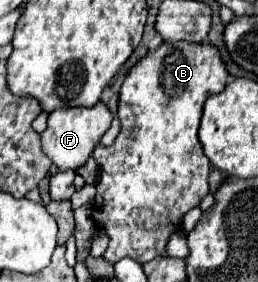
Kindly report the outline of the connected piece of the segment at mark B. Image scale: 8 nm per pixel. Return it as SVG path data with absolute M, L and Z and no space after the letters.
M188 41L158 45L156 51L146 53L128 71L120 87L118 101L118 119L122 129L110 147L96 147L92 153L100 167L92 219L110 235L110 243L104 253L110 263L120 261L122 257L136 259L138 263L148 263L158 255L166 255L166 241L170 233L178 229L184 213L192 207L198 207L202 197L208 195L210 159L204 155L198 141L198 125L204 101L208 95L220 93L226 85L226 79L228 71L220 49L214 45Z

